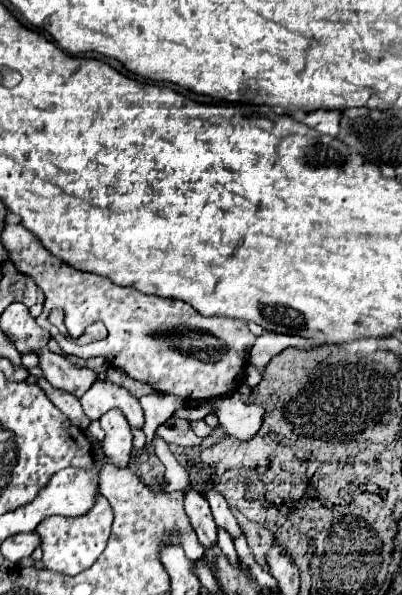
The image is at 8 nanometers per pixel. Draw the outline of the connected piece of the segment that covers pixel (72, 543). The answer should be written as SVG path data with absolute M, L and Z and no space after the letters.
M99 494L95 498L93 508L83 516L77 516L77 518L47 516L47 518L43 518L37 526L37 534L41 536L41 548L43 548L43 558L41 558L43 566L47 570L55 570L55 572L69 574L69 576L75 576L75 574L87 570L89 566L93 566L93 562L105 550L107 540L109 540L111 522L113 522L113 512L111 512L107 498L103 498L103 494Z

